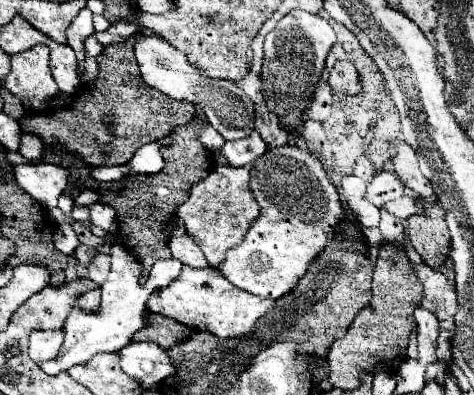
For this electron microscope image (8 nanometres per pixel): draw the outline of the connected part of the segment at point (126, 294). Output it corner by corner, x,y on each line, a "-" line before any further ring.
115,243
111,257
113,257
111,271
107,275
107,281
101,285
101,291
103,291
101,311
95,314
84,313
76,301
63,325
63,333
65,333
63,345
87,345
87,361
91,359
91,351
93,351
93,355
111,353
111,351
119,351
119,347
127,347
127,343
131,343
133,335
143,327
143,311
145,311
145,303
151,295
149,289
153,287
153,283
140,285
142,265
129,261
129,253
123,249
123,245

